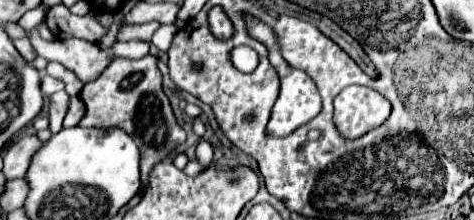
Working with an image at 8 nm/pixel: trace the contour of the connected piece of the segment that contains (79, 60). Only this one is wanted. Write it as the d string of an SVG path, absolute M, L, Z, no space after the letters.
M36 26L30 32L31 43L37 51L39 57L47 59L47 61L57 61L61 63L63 67L67 67L69 71L73 71L77 75L77 79L81 83L91 83L95 81L109 65L111 61L115 61L117 57L123 57L123 59L141 59L149 53L149 43L141 43L141 41L127 41L127 43L115 43L111 45L109 49L101 49L99 45L93 45L89 41L81 41L81 39L57 39L57 41L45 41L39 34L38 26Z

